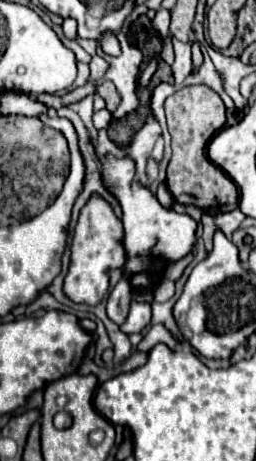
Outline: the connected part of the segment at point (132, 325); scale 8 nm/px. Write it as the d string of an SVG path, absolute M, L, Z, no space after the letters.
M133 301L129 319L121 327L121 331L127 333L127 335L141 333L149 325L149 321L151 321L151 305L149 303L137 303L137 301Z

